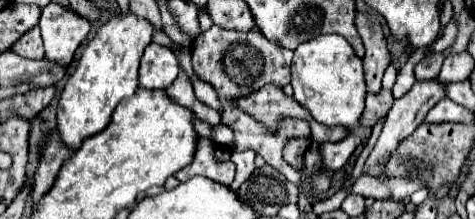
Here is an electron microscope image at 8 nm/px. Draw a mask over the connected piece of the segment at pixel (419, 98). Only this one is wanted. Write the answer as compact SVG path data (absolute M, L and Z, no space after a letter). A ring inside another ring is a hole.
M430 79L430 81L416 81L416 83L412 85L412 89L410 89L404 97L396 99L396 101L394 101L394 103L396 103L394 109L390 109L390 115L388 115L388 119L386 119L386 123L384 123L384 129L382 129L382 133L380 133L380 139L378 139L376 147L372 149L368 161L366 161L364 173L366 173L366 175L372 175L372 177L378 177L378 159L386 159L386 155L390 155L390 151L394 151L394 143L398 143L398 139L404 139L406 135L410 135L410 131L414 131L414 127L418 127L418 125L424 121L426 113L428 113L440 99L444 99L444 97L446 97L446 83L440 81L440 79Z

